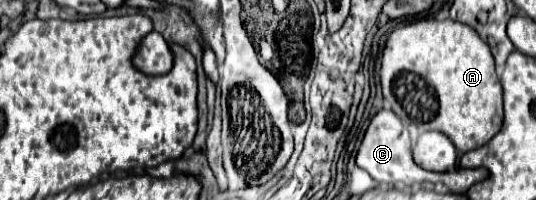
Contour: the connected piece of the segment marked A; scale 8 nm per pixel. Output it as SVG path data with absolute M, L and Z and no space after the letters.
M423 18L393 30L383 50L381 86L387 104L403 120L405 126L415 124L421 130L437 130L449 136L461 154L487 144L501 130L503 88L495 74L495 60L489 46L471 26L453 20L437 22L433 18Z

